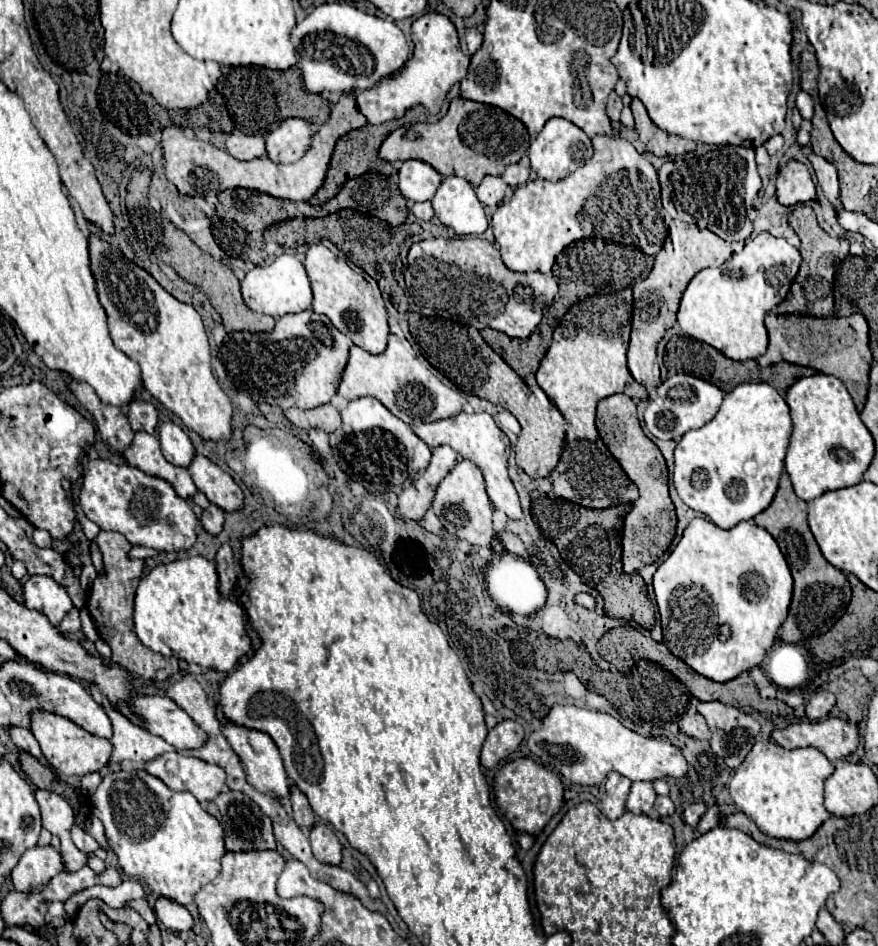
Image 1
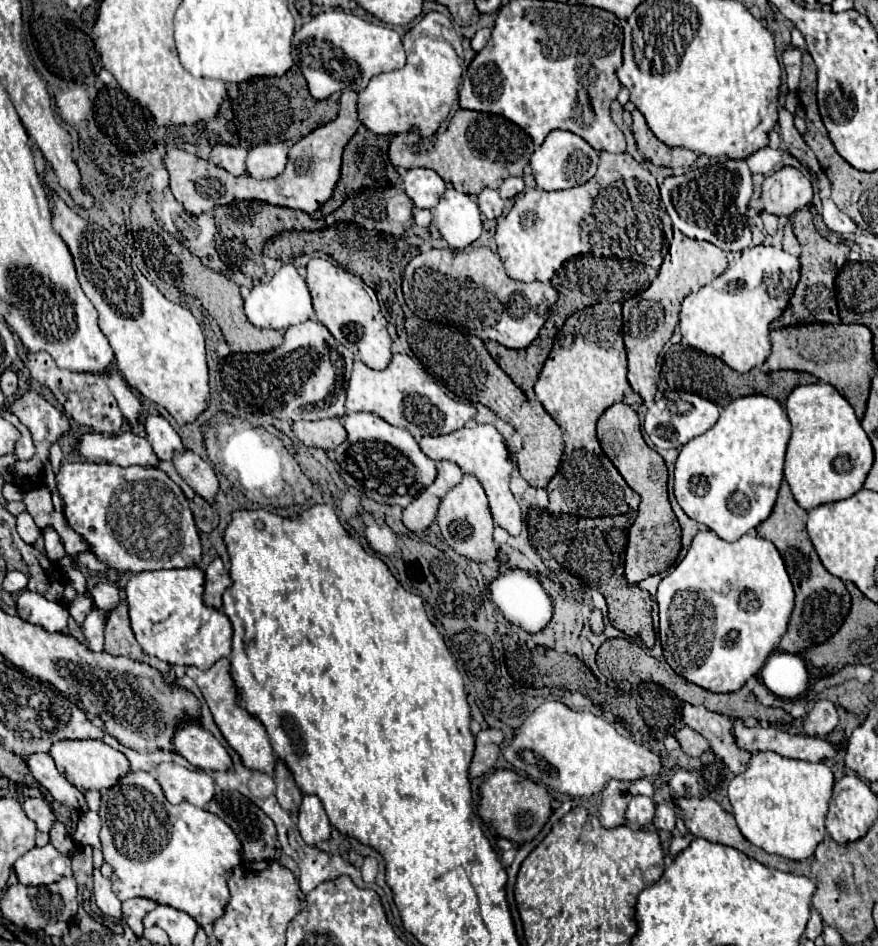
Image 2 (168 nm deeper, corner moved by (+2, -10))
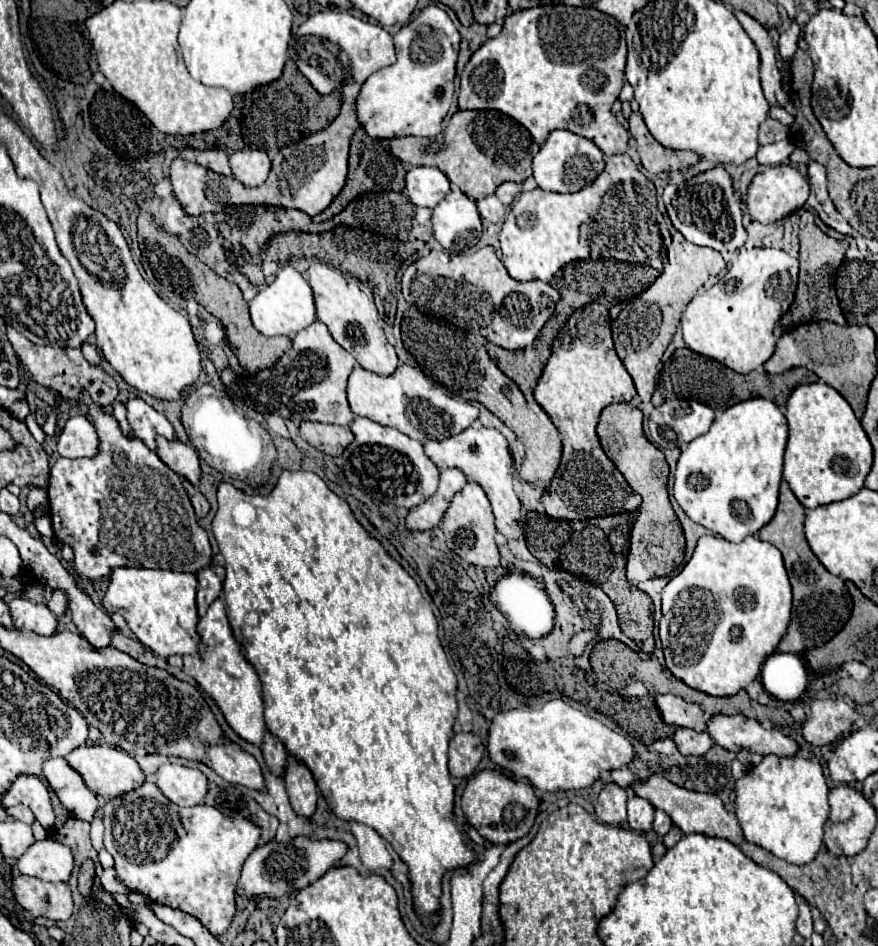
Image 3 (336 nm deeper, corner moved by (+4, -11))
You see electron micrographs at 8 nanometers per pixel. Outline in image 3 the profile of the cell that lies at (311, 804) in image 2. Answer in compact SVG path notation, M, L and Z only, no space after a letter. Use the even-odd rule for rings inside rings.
M288 757L288 767L286 767L286 793L290 797L290 805L296 811L298 817L312 819L316 811L316 801L318 801L318 789L312 773L308 767L300 765L292 757Z

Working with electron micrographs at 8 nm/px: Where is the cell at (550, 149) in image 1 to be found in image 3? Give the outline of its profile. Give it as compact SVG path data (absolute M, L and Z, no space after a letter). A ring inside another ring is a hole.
M556 129L548 135L546 143L534 157L532 169L540 189L554 193L574 193L588 187L604 171L604 153L586 137L580 137L572 131Z

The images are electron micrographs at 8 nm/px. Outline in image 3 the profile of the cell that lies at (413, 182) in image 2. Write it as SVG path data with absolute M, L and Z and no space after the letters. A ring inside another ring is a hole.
M412 167L406 173L406 195L416 207L434 209L448 191L450 181L436 167Z

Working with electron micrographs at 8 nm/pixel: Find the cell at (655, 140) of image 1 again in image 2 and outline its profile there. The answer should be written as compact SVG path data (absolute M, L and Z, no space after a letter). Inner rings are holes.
M634 110L634 112L632 112L632 120L634 120L632 132L634 132L634 138L636 138L636 142L638 142L640 154L642 154L646 160L650 160L654 166L670 166L670 158L672 158L670 148L668 148L666 144L662 144L662 142L652 134L652 130L648 128L644 116L642 116L638 110Z

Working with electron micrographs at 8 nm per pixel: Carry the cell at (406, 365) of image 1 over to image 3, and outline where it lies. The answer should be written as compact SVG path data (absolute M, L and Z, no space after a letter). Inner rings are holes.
M356 365L348 379L348 401L354 415L368 417L380 425L400 429L420 443L426 443L430 439L442 441L458 435L468 429L478 417L478 407L446 395L420 369L408 365L398 365L398 369L388 377L376 375Z

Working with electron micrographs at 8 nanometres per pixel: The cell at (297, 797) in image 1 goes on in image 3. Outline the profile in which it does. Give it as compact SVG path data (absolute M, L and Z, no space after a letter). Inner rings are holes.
M266 733L262 753L264 753L264 761L266 761L268 769L276 777L284 777L284 769L288 767L288 753L286 753L282 741L278 737L274 737L272 733Z

